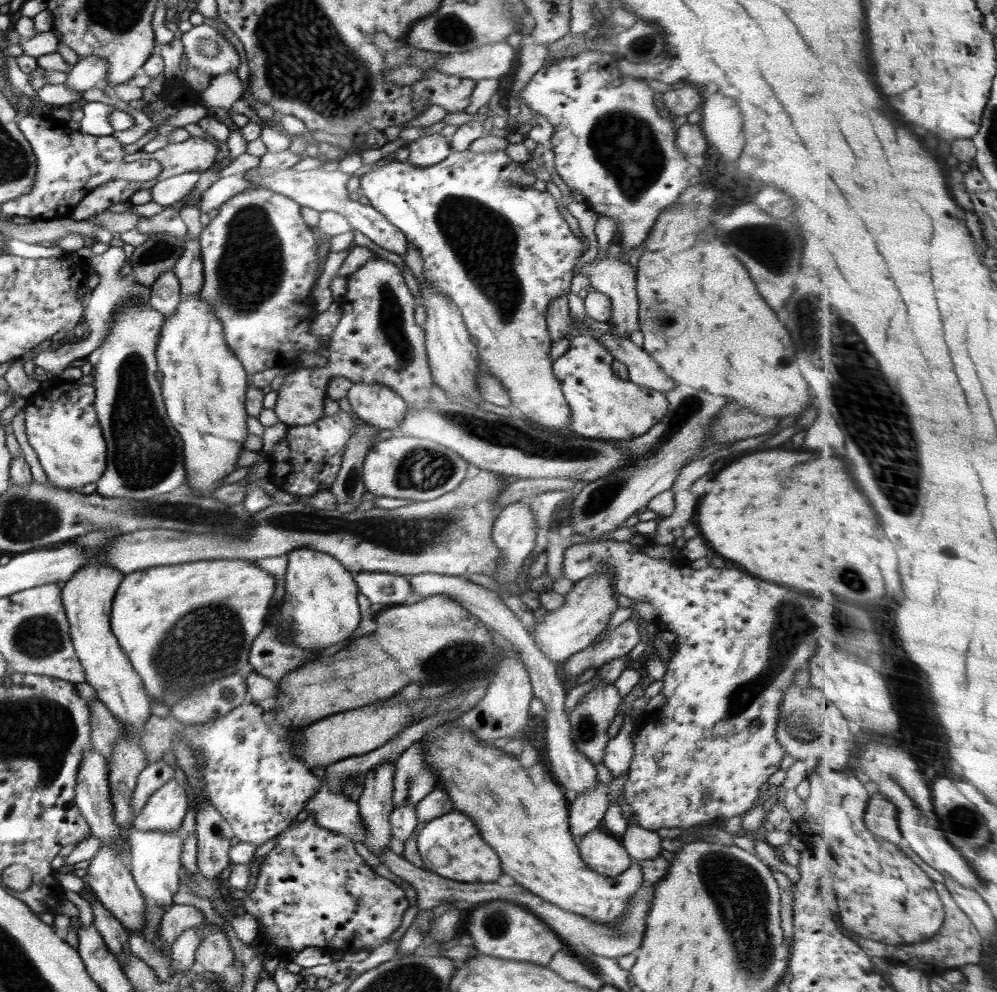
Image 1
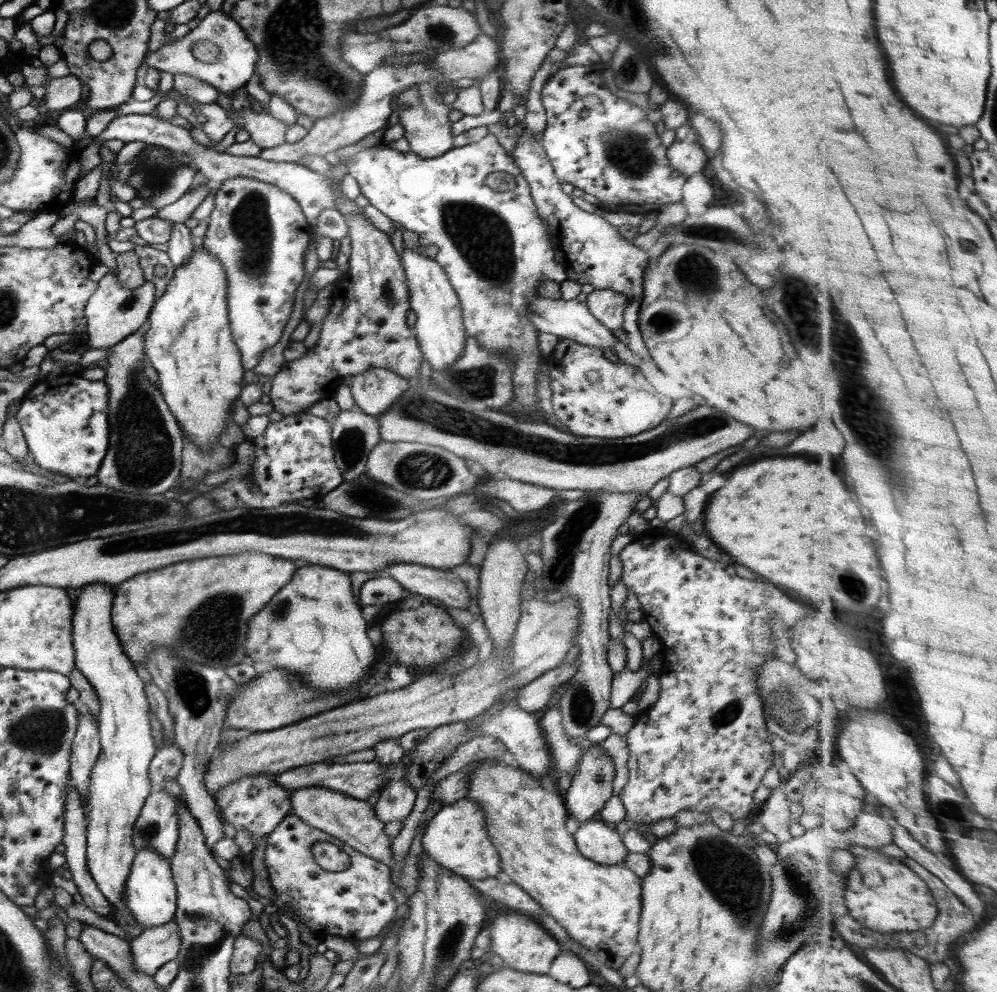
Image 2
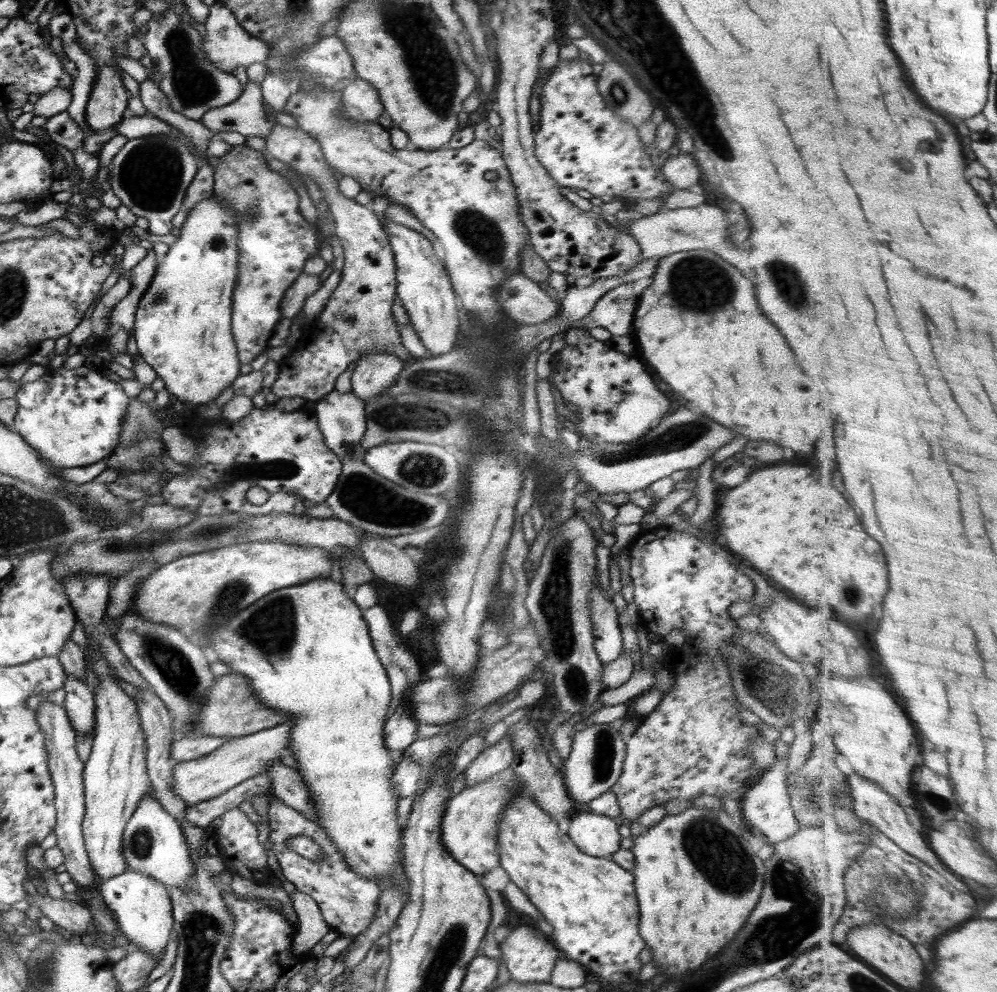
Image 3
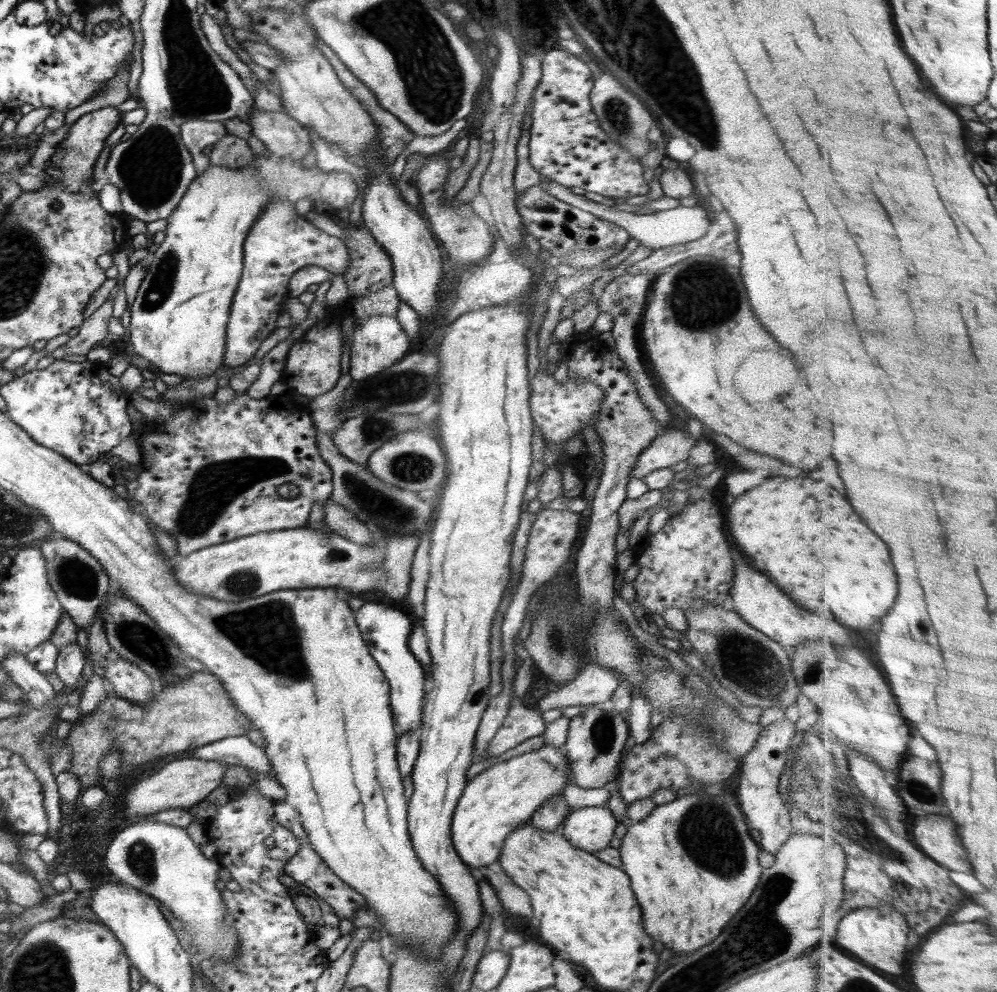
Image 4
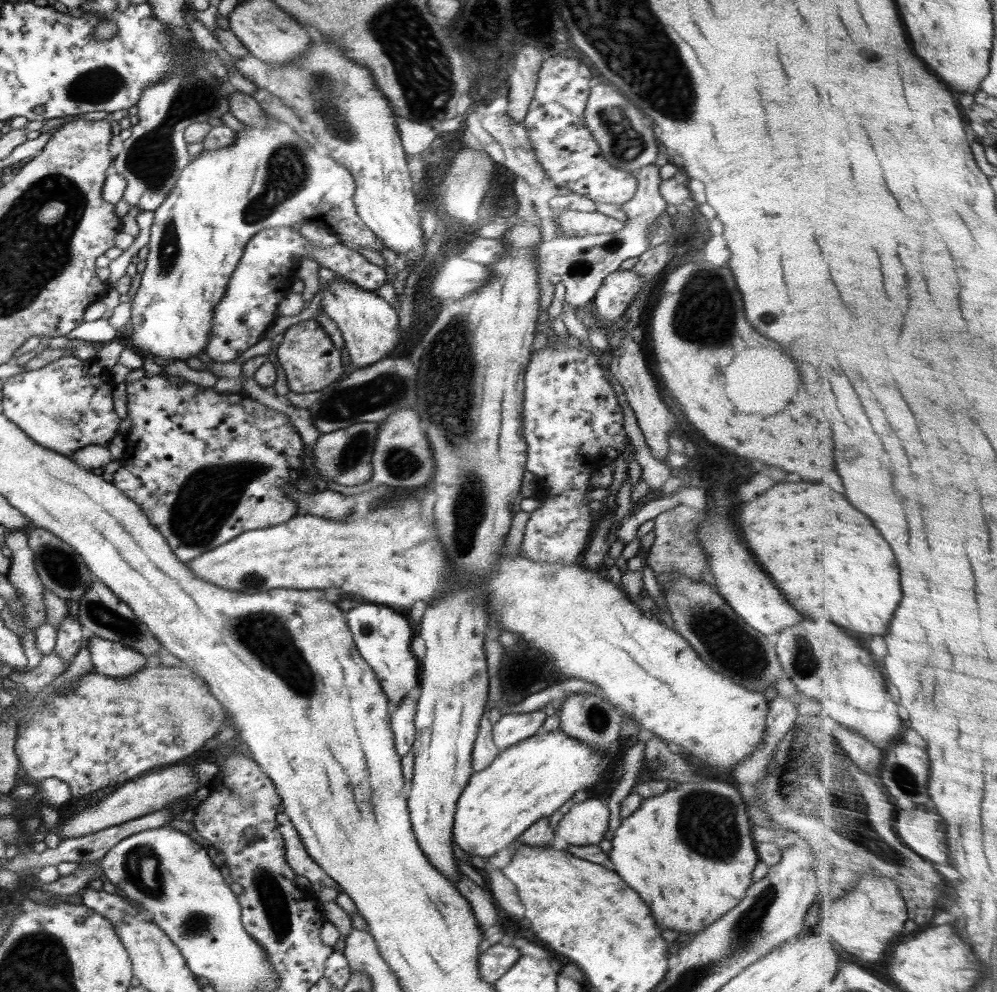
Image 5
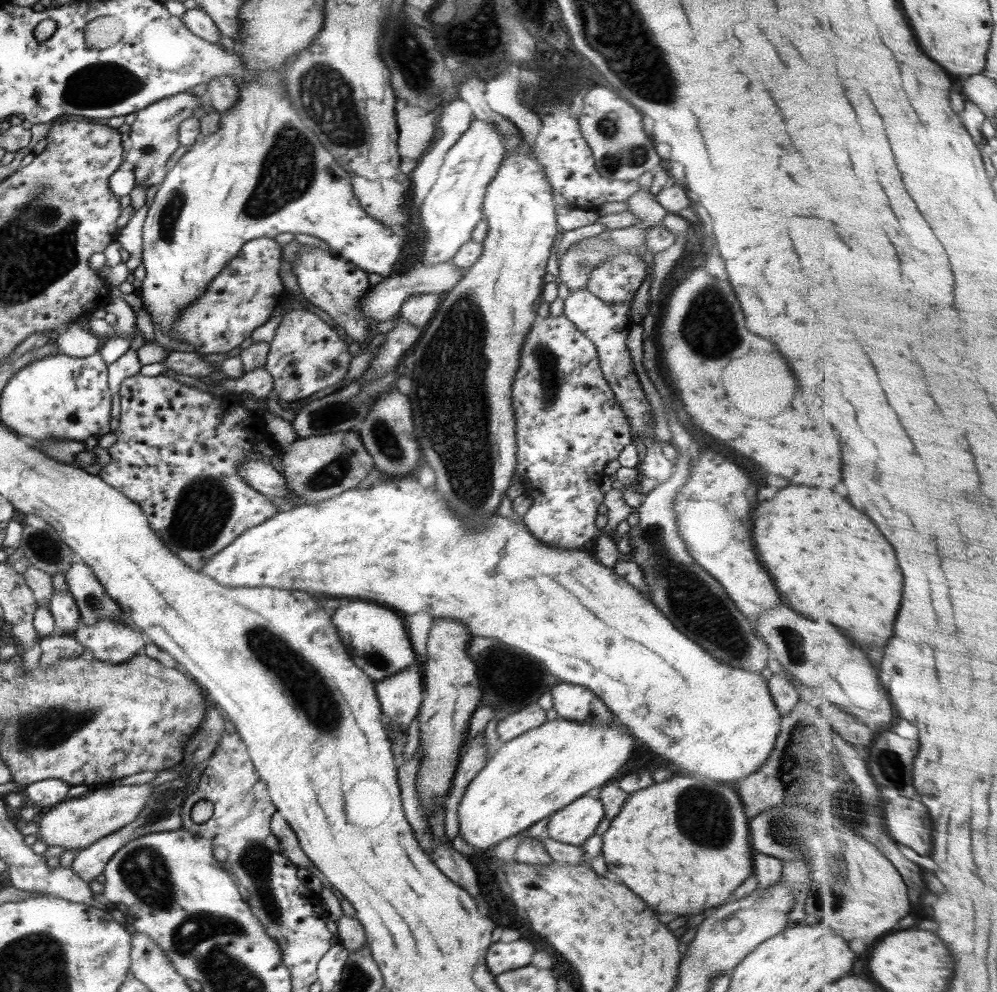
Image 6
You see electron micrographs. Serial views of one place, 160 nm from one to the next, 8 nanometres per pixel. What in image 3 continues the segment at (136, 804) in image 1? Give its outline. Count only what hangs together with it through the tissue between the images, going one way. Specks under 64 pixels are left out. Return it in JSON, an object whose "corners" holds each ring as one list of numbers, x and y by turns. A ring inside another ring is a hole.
{"corners":[[185,734,175,739,170,754,177,762,191,761,195,758,204,757,209,752,216,750,228,739,230,738]]}

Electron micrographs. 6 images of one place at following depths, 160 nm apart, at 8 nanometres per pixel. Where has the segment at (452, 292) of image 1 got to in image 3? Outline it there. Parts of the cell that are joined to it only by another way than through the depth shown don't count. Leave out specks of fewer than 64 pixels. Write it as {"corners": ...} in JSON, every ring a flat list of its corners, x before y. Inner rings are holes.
{"corners":[[322,82,310,91,298,91,290,96,285,110,300,129,316,138,320,143,326,163,336,170,338,176,350,176,357,180,362,190,372,195,383,194,390,204,399,204,411,210,420,222,434,233,446,252,445,269,451,280,455,296,462,301,462,314,468,312,472,318,483,320,484,326,506,328,506,314,496,302,497,286,511,274,521,272,519,250,529,242,529,230,519,217,519,202,509,170,501,158,499,148,489,139,474,139,470,144,452,149,449,146,436,151,420,151,414,148,394,150,389,131,380,123,356,122,341,115,342,95,327,89],[488,170,498,172,498,180,488,182,484,174]]}

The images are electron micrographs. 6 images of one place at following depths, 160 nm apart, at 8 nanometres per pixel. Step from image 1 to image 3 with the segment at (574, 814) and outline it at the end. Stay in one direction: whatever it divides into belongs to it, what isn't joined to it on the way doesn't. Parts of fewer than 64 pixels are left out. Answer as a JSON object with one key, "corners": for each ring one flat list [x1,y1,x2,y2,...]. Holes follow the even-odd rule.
{"corners":[[593,724,582,731,575,731,570,754,564,764,563,781,569,795,578,804,586,804,604,794,622,775,626,746,618,724]]}

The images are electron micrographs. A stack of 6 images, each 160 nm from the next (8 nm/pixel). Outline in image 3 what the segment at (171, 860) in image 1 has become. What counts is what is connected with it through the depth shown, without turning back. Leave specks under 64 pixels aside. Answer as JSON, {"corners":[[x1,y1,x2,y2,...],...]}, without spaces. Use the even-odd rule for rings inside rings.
{"corners":[[126,869,122,874,102,880,103,883,97,888,103,901,106,902,110,912,114,915,119,929,129,938,130,943,138,945,158,962,163,958,166,944,168,944,170,931,173,929,173,912,170,895,167,888,160,882,147,877,145,874]]}

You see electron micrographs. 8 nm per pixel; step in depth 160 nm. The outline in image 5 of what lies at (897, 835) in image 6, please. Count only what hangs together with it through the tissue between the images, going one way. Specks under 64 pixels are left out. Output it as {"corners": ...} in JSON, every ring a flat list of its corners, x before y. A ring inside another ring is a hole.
{"corners":[[919,806,916,810,899,810,897,831,918,854,935,863,950,864,948,826,940,814]]}

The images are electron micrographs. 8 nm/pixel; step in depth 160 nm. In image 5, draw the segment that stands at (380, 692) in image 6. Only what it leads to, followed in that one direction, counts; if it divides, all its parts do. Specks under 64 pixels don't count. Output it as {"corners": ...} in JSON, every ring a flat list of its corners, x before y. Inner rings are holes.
{"corners":[[409,693,391,714,391,729,398,756,406,756,415,739,415,714,417,711,415,693]]}

